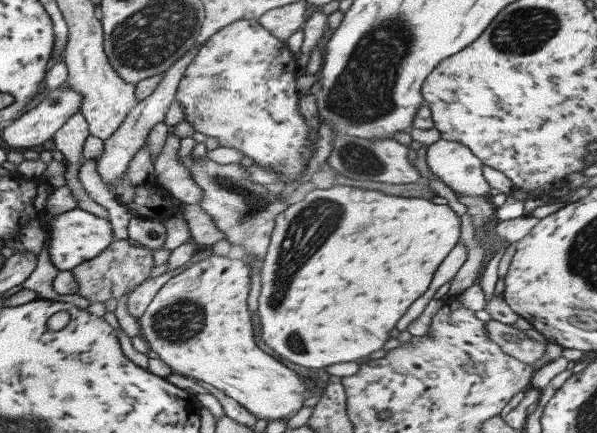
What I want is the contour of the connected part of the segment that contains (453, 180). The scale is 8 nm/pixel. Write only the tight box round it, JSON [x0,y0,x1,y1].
[426,138,492,198]

